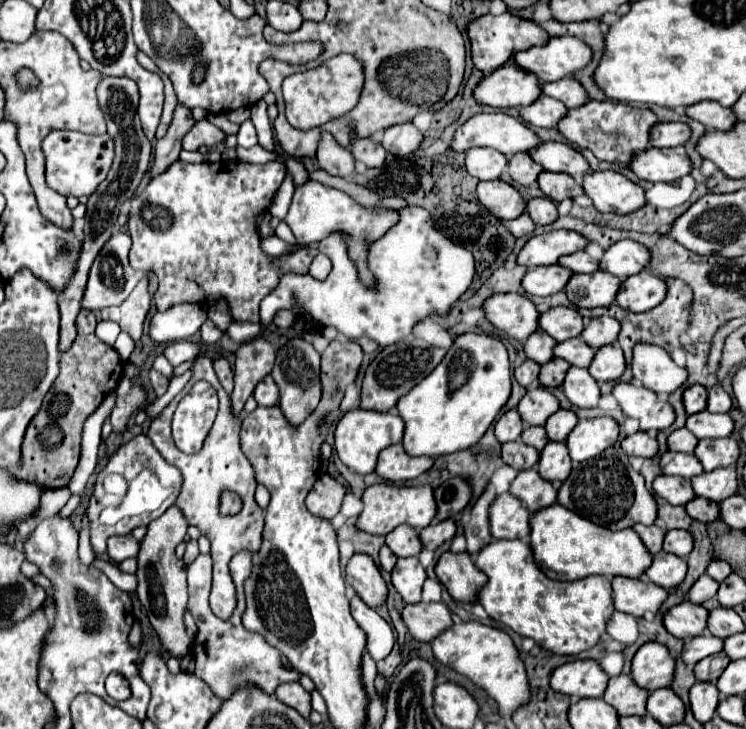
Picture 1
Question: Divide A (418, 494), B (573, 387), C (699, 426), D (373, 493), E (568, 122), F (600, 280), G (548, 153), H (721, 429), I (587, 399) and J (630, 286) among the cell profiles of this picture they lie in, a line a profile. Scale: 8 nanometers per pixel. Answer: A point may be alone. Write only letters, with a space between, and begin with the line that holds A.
A D
B I
C H
E
F
G
J

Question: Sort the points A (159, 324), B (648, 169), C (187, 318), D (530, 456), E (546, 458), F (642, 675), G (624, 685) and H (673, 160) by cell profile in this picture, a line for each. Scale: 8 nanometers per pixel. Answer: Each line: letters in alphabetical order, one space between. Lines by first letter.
A C
B H
D
E
F
G

